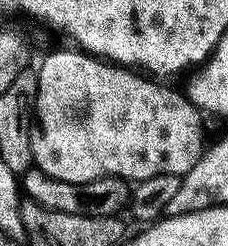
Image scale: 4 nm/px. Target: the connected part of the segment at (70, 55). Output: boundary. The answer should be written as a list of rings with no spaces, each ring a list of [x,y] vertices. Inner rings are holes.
[[[59,49],[40,65],[39,94],[35,100],[37,128],[32,132],[35,165],[45,175],[65,183],[84,185],[102,177],[122,177],[128,183],[153,179],[157,175],[179,177],[190,171],[205,152],[203,145],[204,114],[196,109],[190,97],[182,93],[159,93],[155,81],[146,81],[127,69],[106,65],[87,53]]]

